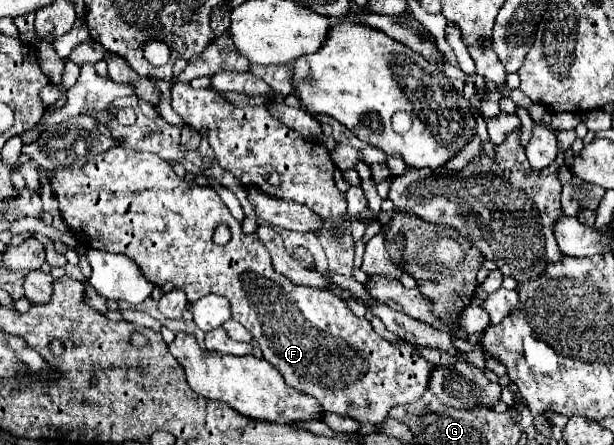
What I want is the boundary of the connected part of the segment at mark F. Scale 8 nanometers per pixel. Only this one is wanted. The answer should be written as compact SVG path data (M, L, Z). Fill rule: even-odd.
M113 146L97 154L81 170L55 170L51 186L63 218L81 246L129 256L141 266L147 280L157 286L171 282L175 288L181 288L191 302L203 298L203 292L225 296L231 302L233 320L241 322L253 334L263 358L283 374L285 384L313 396L327 412L349 416L357 422L381 424L393 406L415 402L425 394L435 364L425 360L413 344L403 338L397 342L381 338L367 318L357 318L333 292L297 286L283 274L277 274L257 234L241 234L241 224L231 216L215 188L195 182L185 184L185 180L173 172L173 166L157 154ZM221 222L231 228L231 240L225 246L213 242L213 232Z

